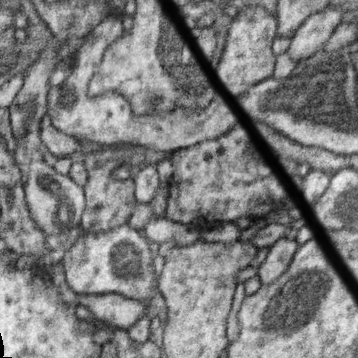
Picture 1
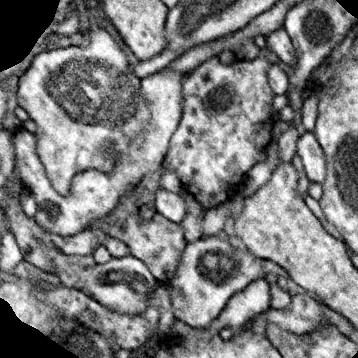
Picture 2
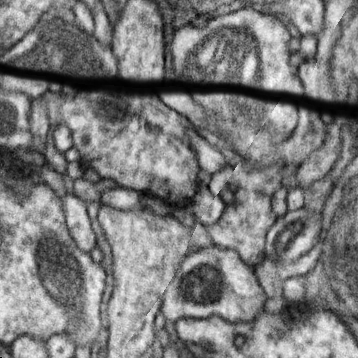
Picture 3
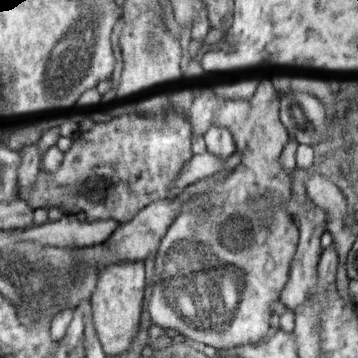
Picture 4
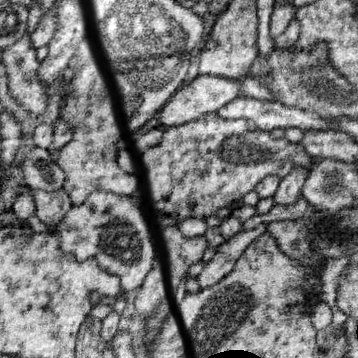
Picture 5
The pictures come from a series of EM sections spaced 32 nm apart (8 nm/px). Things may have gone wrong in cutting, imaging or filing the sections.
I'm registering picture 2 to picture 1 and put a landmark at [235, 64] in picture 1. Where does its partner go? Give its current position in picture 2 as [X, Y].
[135, 31]

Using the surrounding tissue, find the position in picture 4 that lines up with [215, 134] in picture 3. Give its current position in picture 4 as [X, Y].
[206, 191]

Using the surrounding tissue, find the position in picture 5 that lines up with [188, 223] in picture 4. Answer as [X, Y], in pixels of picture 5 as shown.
[142, 104]

